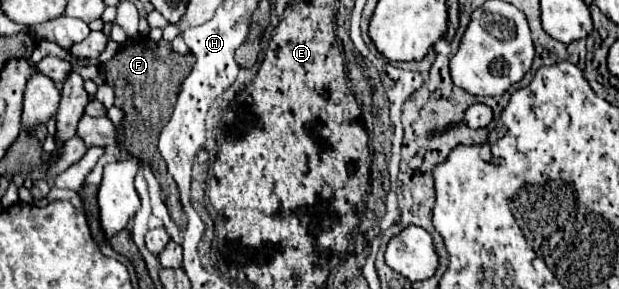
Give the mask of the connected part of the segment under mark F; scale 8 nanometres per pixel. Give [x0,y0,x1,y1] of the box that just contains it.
[101,37,195,229]

